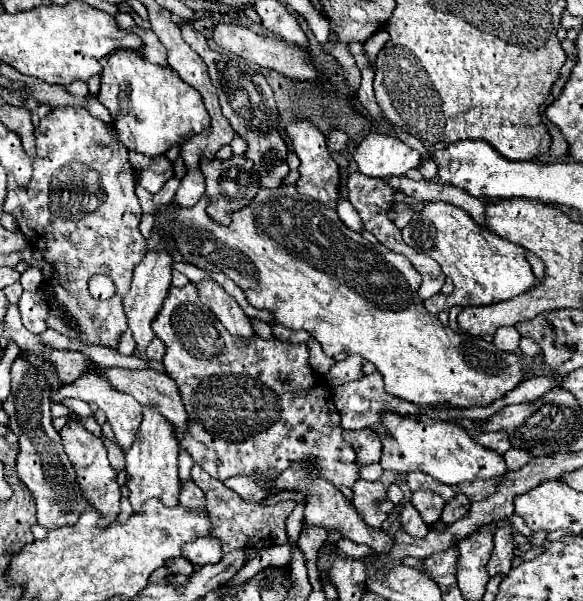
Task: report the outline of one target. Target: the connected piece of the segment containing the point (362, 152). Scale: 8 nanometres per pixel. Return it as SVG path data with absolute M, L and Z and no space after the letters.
M370 132L354 150L354 162L364 176L402 176L420 162L420 152L404 140L380 132Z

